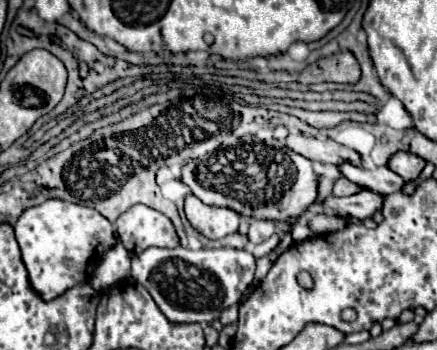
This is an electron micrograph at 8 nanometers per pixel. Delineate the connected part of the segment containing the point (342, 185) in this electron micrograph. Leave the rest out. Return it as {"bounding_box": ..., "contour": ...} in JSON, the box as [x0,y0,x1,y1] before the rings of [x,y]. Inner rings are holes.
{"bounding_box":[332,179,362,197],"contour":[[[338,179],[338,181],[334,183],[332,195],[336,195],[336,197],[348,197],[348,195],[356,195],[356,193],[360,193],[360,191],[362,191],[360,185],[356,185],[356,183],[352,183],[352,181],[346,181],[346,179]]]}

